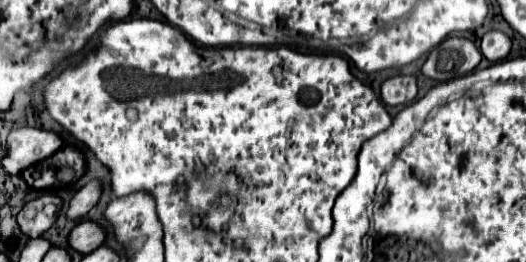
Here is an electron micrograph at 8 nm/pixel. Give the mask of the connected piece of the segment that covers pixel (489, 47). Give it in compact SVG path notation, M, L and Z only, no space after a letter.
M490 31L490 33L486 33L486 35L482 37L482 41L480 41L480 51L482 51L482 55L484 55L488 61L492 61L492 63L502 61L502 59L506 59L508 53L510 53L510 39L508 39L504 33L500 33L500 31Z

